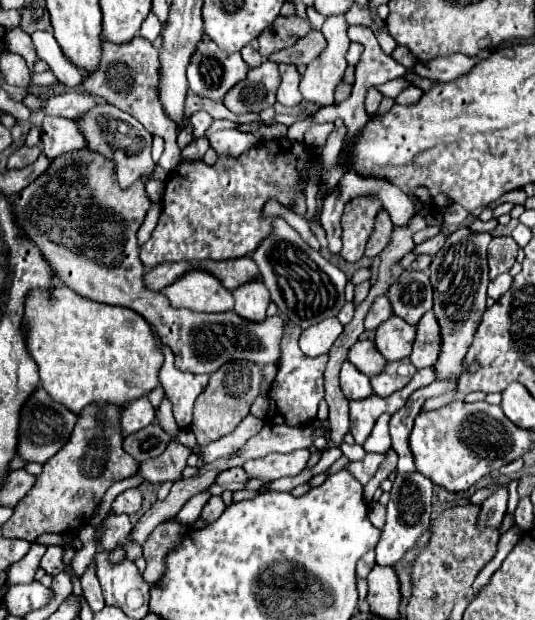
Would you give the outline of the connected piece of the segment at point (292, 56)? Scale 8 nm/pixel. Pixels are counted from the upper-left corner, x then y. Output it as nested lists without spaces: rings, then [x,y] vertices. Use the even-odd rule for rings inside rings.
[[[310,30],[304,38],[300,38],[300,42],[296,42],[294,46],[290,46],[286,50],[272,54],[270,60],[298,66],[298,64],[308,64],[314,58],[318,58],[320,50],[324,50],[324,34],[318,30]]]

